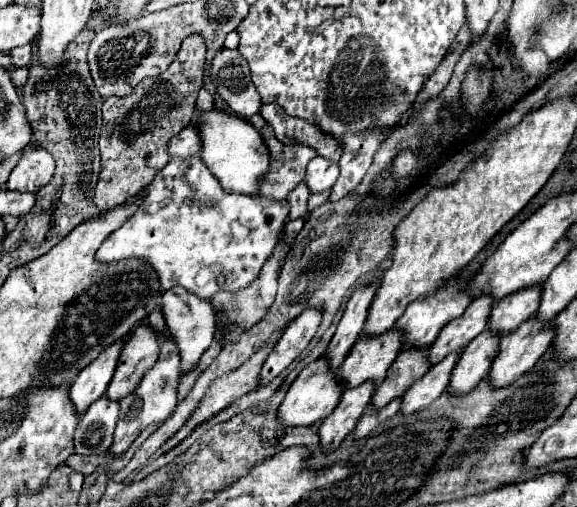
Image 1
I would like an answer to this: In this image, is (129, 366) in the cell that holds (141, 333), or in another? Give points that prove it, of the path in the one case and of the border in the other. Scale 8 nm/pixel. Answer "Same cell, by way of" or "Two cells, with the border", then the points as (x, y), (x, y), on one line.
Same cell, by way of (137, 350)

